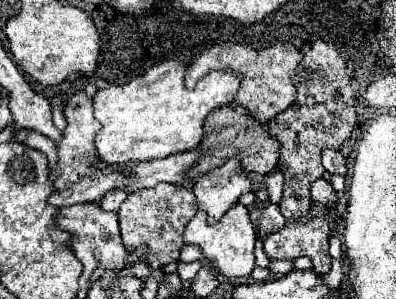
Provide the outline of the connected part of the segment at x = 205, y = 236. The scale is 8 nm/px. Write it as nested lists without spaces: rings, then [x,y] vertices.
[[[236,203],[228,213],[224,213],[224,217],[210,225],[204,217],[204,213],[196,213],[192,217],[192,221],[186,225],[184,231],[184,241],[198,245],[204,251],[204,257],[210,259],[214,263],[214,267],[226,275],[226,277],[246,277],[252,273],[254,269],[254,241],[256,241],[256,233],[254,227],[250,223],[250,215],[248,209],[242,203]]]

